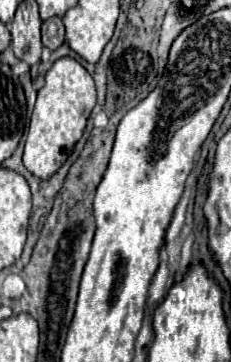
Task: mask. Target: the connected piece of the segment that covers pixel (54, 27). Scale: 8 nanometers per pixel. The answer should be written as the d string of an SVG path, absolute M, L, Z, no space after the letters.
M60 17L48 19L42 23L42 45L50 51L56 51L64 43L64 25Z

